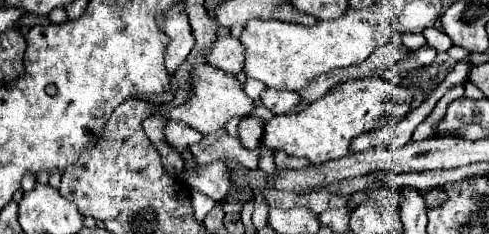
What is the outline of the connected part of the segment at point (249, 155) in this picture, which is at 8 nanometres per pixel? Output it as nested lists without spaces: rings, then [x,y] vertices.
[[[218,130],[218,134],[204,136],[202,142],[192,146],[192,154],[198,164],[210,164],[214,160],[222,160],[224,164],[236,162],[246,168],[258,168],[260,150],[248,150],[240,144],[238,138],[226,134],[226,130]]]

